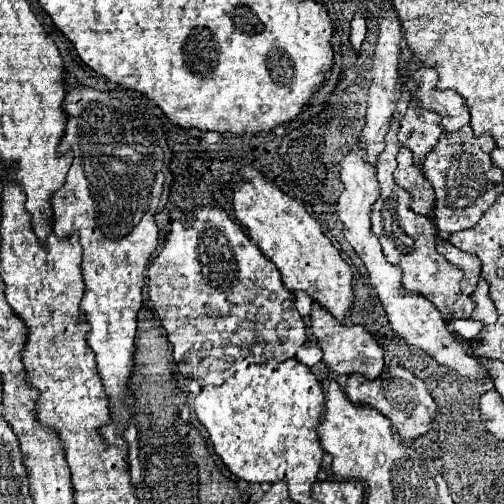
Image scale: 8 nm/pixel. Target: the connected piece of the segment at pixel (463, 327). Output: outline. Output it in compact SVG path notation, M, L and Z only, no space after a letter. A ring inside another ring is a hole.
M455 320L455 322L453 322L453 328L455 328L455 332L457 332L461 338L473 340L473 338L481 332L483 324L477 324L475 320Z

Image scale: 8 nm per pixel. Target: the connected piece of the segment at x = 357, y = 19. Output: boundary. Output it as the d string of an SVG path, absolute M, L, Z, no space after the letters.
M353 14L353 20L351 20L351 44L353 48L359 52L361 50L361 44L365 40L365 34L367 34L367 22L365 22L365 16L363 14Z

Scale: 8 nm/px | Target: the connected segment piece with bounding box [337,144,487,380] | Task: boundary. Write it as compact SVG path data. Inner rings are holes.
M357 144L357 150L351 150L343 158L341 180L345 184L345 192L341 194L341 198L337 202L337 214L339 214L339 220L343 222L343 234L345 234L347 242L353 246L353 250L357 252L357 256L363 260L367 272L369 272L371 284L375 286L375 290L379 294L379 300L389 316L393 330L397 334L401 334L401 338L407 340L407 344L419 344L421 350L425 350L429 356L443 362L445 366L457 370L459 374L463 374L471 380L477 380L477 378L487 380L487 374L481 368L481 358L469 356L465 352L463 344L457 338L453 338L453 334L449 332L449 326L441 318L441 312L435 308L435 304L429 302L425 296L407 290L401 284L401 270L385 260L379 238L371 232L371 206L379 196L379 184L377 184L373 166L363 162L363 150L359 144Z

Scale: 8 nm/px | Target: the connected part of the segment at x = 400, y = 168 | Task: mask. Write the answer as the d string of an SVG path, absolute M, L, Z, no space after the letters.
M401 148L399 154L397 154L395 182L411 194L411 198L413 198L411 208L417 214L433 216L433 210L435 210L433 186L431 186L431 182L427 182L427 178L423 176L421 168L415 166L413 154L411 154L409 148Z

